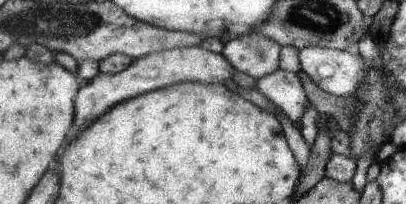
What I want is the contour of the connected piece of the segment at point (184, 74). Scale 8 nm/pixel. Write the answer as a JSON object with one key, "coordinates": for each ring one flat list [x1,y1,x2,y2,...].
{"coordinates":[[193,46,187,48,173,48,159,52,153,52,138,58,125,70,115,74,99,73,91,80,80,80,80,90,75,98,75,111,73,112,73,136,77,134,79,128,89,126,93,120,97,120,99,116,103,116,110,108,113,108,118,102,127,100,128,98,149,92,155,89,160,89,172,84,177,84,183,81,197,81,200,83,225,84,229,79,233,80,235,68,231,66,229,60,222,53,214,53,204,48]]}

